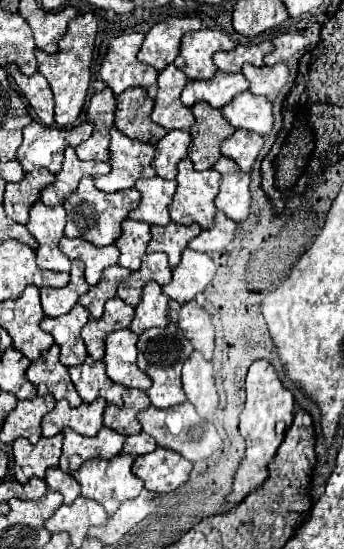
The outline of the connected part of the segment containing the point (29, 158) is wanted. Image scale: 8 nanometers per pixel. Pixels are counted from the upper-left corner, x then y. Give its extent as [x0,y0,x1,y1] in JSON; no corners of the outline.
[18,120,94,174]

